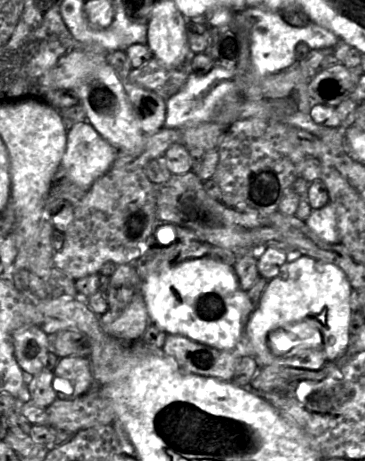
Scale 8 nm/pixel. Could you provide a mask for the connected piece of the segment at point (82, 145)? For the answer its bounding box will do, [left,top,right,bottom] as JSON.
[61,121,119,190]

